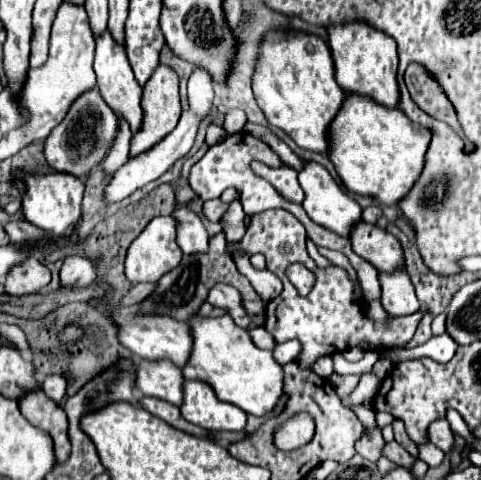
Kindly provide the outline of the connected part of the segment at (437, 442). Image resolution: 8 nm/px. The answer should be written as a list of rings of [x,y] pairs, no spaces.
[[[446,418],[434,420],[434,424],[430,424],[428,432],[430,432],[430,442],[432,442],[434,446],[438,446],[438,448],[444,450],[444,452],[450,452],[450,450],[452,450],[454,434],[452,434],[450,424],[448,424]]]

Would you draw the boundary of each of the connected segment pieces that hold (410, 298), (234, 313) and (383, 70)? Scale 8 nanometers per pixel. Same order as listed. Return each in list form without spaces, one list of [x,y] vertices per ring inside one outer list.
[[[406,268],[378,274],[382,286],[382,306],[390,316],[408,316],[420,310],[420,302],[414,294],[414,286]]]
[[[216,284],[214,288],[210,288],[206,302],[210,302],[212,306],[218,306],[218,308],[226,308],[238,326],[242,326],[242,328],[250,326],[250,318],[242,310],[242,304],[240,304],[240,292],[234,286]]]
[[[354,20],[350,24],[334,24],[328,30],[328,46],[334,58],[336,82],[346,92],[358,92],[364,96],[372,96],[376,102],[396,108],[398,106],[398,84],[396,84],[396,68],[398,54],[392,36],[386,36],[378,28],[370,28],[364,20]]]

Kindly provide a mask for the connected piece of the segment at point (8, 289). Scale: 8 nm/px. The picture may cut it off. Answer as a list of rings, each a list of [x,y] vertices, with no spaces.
[[[36,258],[26,260],[18,268],[12,268],[10,276],[4,280],[4,292],[10,296],[26,296],[38,292],[50,282],[50,270]]]

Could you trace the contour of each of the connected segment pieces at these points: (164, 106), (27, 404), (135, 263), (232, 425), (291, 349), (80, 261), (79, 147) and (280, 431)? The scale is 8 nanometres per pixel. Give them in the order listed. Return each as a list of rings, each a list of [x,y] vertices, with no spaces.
[[[158,64],[154,74],[150,76],[150,80],[144,84],[142,110],[144,110],[144,124],[142,124],[142,130],[132,138],[130,156],[138,156],[138,154],[146,152],[154,144],[158,144],[158,140],[162,140],[162,136],[166,136],[166,132],[172,132],[174,124],[178,124],[178,118],[182,112],[180,96],[178,96],[178,76],[170,66]]]
[[[42,390],[26,392],[22,396],[20,412],[22,416],[40,430],[46,430],[54,440],[54,456],[58,462],[64,462],[70,456],[70,440],[68,440],[68,418],[66,412],[54,404]]]
[[[172,216],[154,218],[128,248],[128,254],[126,254],[126,278],[132,284],[158,282],[166,272],[176,268],[180,258],[182,258],[182,250],[178,248],[174,238],[176,238],[176,222],[174,222],[174,218]]]
[[[184,380],[184,400],[180,406],[182,416],[206,430],[232,430],[240,432],[246,426],[246,412],[226,404],[214,396],[214,390],[198,380]]]
[[[294,339],[282,344],[276,344],[273,350],[273,356],[274,360],[278,360],[280,366],[284,366],[284,364],[288,364],[290,360],[296,360],[298,352],[300,352],[300,342]]]
[[[68,256],[60,270],[60,282],[62,286],[88,286],[96,280],[96,268],[96,260],[90,260],[86,256]]]
[[[94,86],[82,92],[78,100],[74,100],[64,120],[50,132],[50,136],[44,142],[44,158],[48,166],[54,168],[56,172],[72,174],[78,178],[88,176],[108,156],[110,146],[118,134],[118,128],[120,128],[120,122],[116,112],[102,100],[98,86]]]
[[[300,412],[282,422],[274,432],[274,444],[280,450],[296,450],[314,438],[314,418]]]

